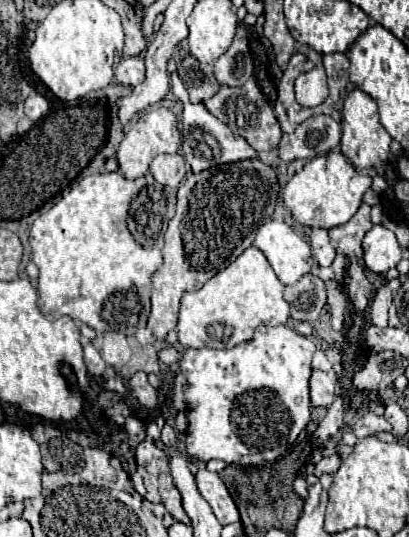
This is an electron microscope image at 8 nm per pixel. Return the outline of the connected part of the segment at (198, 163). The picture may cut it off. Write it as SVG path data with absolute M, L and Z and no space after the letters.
M176 73L170 77L170 85L172 85L172 93L184 105L184 113L182 113L182 147L184 147L184 157L190 163L194 173L200 173L200 171L204 171L208 167L214 167L214 165L258 157L258 153L246 143L246 139L242 139L240 135L234 135L220 119L216 119L212 113L208 113L202 103L190 103L190 99L186 97L186 87L178 79Z

